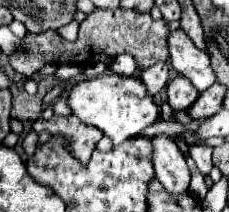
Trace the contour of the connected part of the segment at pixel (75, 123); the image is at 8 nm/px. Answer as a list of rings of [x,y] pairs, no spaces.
[[[71,115],[71,117],[53,117],[49,121],[37,119],[33,123],[33,129],[37,133],[47,131],[49,135],[65,135],[65,137],[69,137],[73,155],[81,163],[89,161],[89,155],[93,153],[97,141],[103,137],[103,133],[97,127],[89,127],[87,123],[81,123],[81,119],[77,119],[75,115]]]

